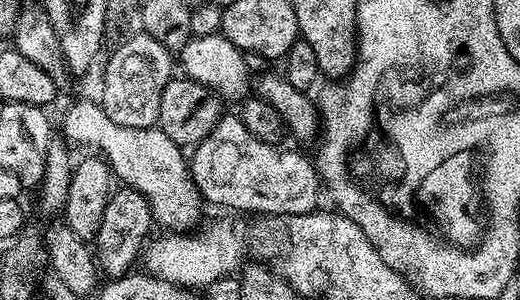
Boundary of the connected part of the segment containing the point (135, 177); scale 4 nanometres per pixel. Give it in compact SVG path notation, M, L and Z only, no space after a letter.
M96 101L75 103L66 112L61 130L66 143L97 145L102 150L98 151L109 164L112 177L145 197L153 213L154 223L158 227L162 226L162 231L189 232L200 223L197 221L201 218L203 199L193 183L186 151L177 146L175 140L170 140L167 132L156 126L123 128L123 124L115 124L115 120L111 120L111 116L107 116L107 112Z

